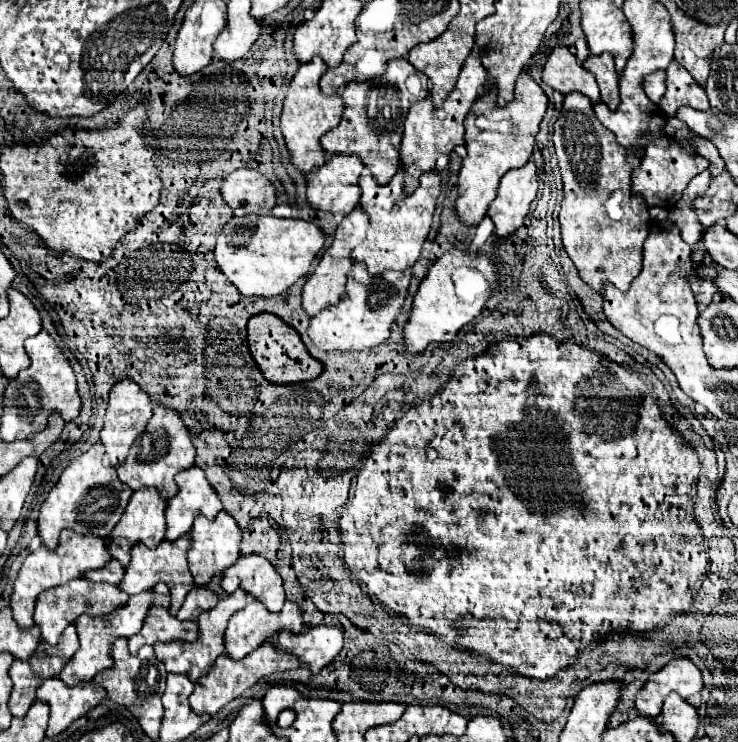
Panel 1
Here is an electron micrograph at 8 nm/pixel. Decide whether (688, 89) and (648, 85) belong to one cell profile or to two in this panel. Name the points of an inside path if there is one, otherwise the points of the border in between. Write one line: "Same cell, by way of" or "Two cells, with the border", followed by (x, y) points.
Two cells, with the border (658, 105), (661, 97), (667, 91), (667, 85), (665, 85), (665, 77), (667, 75), (665, 75), (665, 70)

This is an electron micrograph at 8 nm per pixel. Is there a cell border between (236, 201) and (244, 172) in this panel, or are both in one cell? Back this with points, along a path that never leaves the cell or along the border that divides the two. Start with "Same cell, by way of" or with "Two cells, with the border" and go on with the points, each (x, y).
Same cell, by way of (238, 187)

